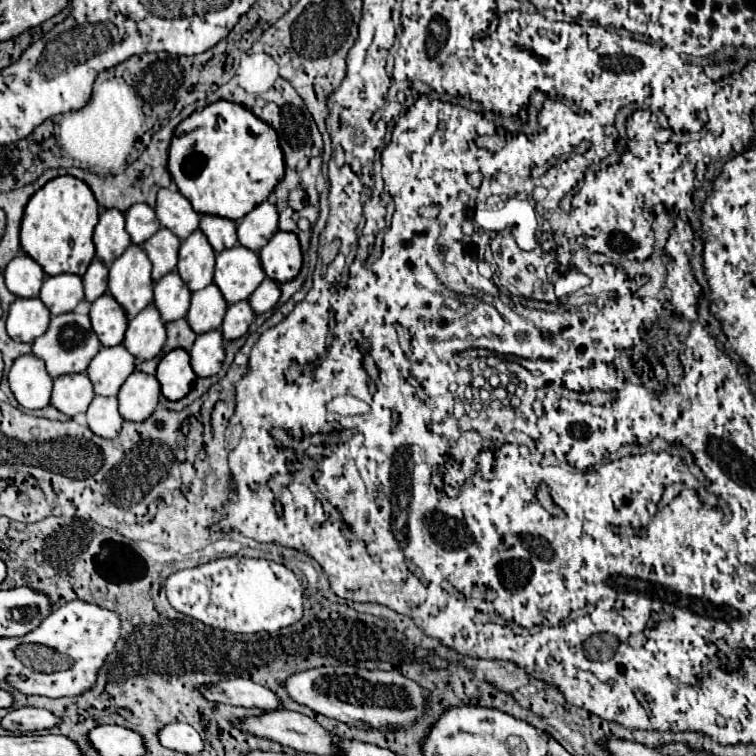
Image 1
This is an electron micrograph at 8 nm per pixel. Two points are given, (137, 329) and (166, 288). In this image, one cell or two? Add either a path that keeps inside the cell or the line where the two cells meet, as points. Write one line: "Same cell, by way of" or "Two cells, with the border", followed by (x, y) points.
Two cells, with the border (152, 304), (155, 305), (157, 311), (159, 311), (161, 319), (166, 324)

